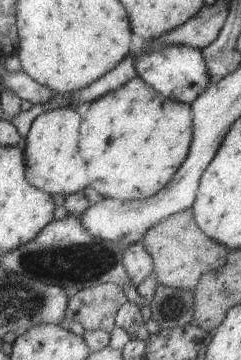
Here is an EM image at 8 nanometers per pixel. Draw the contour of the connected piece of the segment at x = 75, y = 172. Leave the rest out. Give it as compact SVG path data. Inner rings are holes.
M69 107L42 112L35 117L24 140L25 178L39 190L65 197L89 186L86 164L78 149L81 111Z

